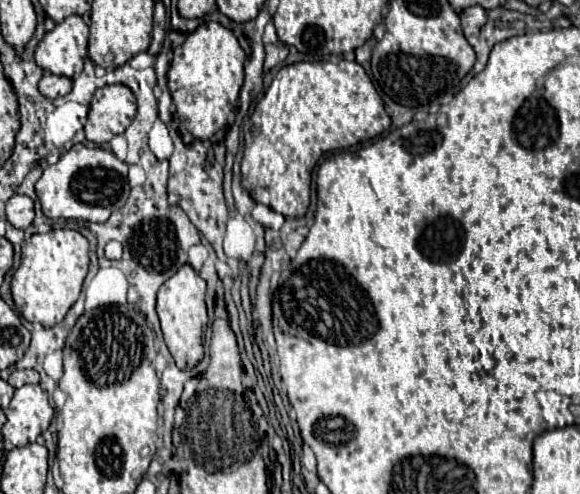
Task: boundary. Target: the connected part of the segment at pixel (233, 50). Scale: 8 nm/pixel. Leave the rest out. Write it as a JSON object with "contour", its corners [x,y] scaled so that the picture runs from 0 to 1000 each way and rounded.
{"contour":[[[353,45],[340,53],[340,61],[298,101],[291,182],[312,247],[336,279],[360,283],[391,251],[391,235],[402,223],[419,174],[419,126],[422,105],[405,69],[374,45]]]}

